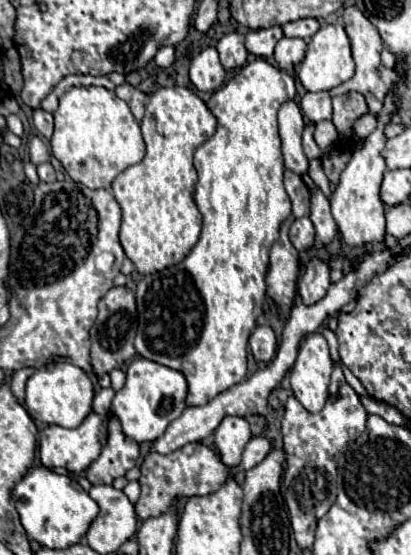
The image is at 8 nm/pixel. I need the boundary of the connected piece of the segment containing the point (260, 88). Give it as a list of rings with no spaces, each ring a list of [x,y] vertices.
[[[261,57],[243,65],[221,89],[211,95],[209,109],[217,117],[217,131],[195,151],[195,169],[199,175],[195,203],[203,215],[199,241],[179,265],[145,275],[137,283],[135,295],[139,327],[135,349],[145,359],[177,369],[187,377],[187,405],[205,405],[221,391],[227,391],[245,379],[247,341],[265,301],[269,249],[279,239],[279,225],[291,215],[291,201],[283,187],[277,111],[279,105],[293,101],[295,95],[295,79]]]

